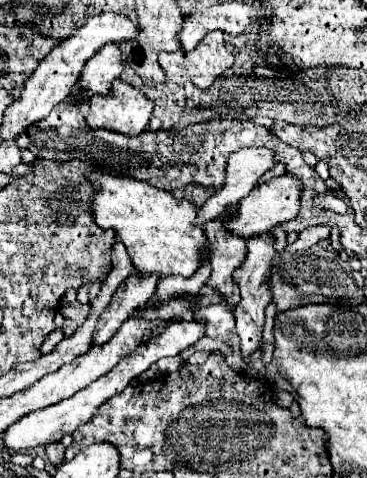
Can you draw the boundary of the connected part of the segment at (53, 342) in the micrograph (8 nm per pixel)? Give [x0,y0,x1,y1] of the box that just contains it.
[40,328,64,355]

